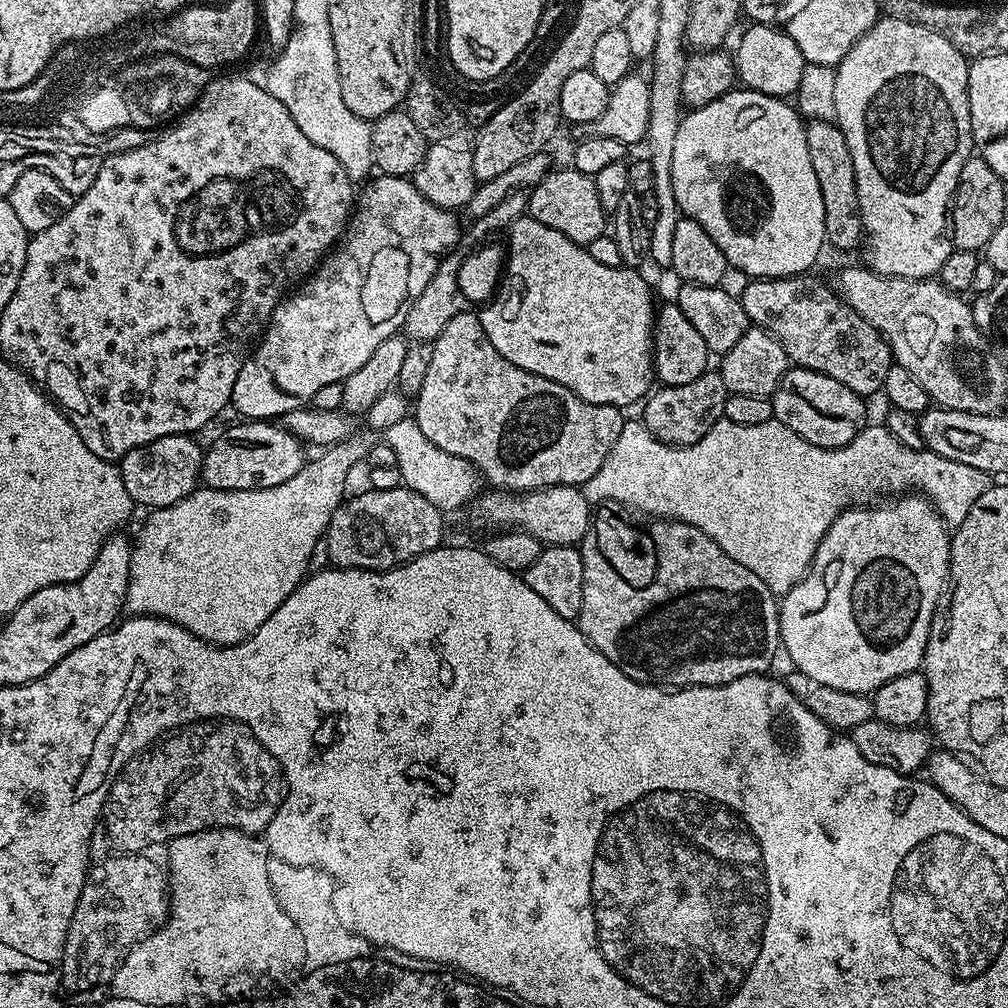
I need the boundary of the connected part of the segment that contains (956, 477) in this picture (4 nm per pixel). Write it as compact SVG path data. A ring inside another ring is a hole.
M628 418L625 419L622 426L622 434L618 434L618 442L614 442L610 454L606 454L606 462L602 462L602 467L599 468L598 474L594 474L594 478L590 478L582 485L582 491L589 504L593 506L603 504L605 500L613 500L619 504L625 504L627 508L648 518L677 520L678 522L686 522L690 526L698 526L698 530L702 530L702 534L706 534L714 542L718 542L718 546L722 546L722 550L726 550L726 554L730 554L730 558L734 558L734 562L742 562L742 566L746 566L746 570L754 570L754 574L758 574L758 578L762 578L762 582L766 582L766 586L772 591L773 596L782 598L806 575L826 530L830 530L834 518L838 518L847 508L861 505L873 498L883 497L885 494L904 494L911 490L913 493L926 496L945 522L959 522L962 518L966 518L966 514L970 514L970 506L974 506L974 502L978 502L978 498L982 494L986 494L989 486L988 473L974 470L974 466L965 466L963 462L950 462L950 458L942 458L942 454L934 454L923 447L908 448L885 426L879 426L879 428L866 426L855 438L846 442L846 446L823 448L806 442L806 438L794 434L794 430L790 430L790 426L778 422L775 418L766 422L758 422L758 426L738 426L738 422L722 419L714 422L714 426L710 426L708 433L698 442L679 448L673 444L663 444L658 438L654 438L654 434L650 434L650 430L646 430L646 426L639 419Z

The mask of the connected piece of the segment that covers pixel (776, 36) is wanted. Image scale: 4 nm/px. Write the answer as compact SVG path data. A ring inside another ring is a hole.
M752 22L747 26L749 28L741 34L740 41L736 44L736 52L734 51L737 81L751 92L781 98L795 97L798 82L802 82L802 70L806 61L794 38L790 38L771 24Z

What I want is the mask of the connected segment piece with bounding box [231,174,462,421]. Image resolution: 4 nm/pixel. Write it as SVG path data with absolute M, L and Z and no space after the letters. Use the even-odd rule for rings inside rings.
M380 174L375 178L369 179L361 188L364 189L361 192L359 189L358 199L354 204L354 211L348 221L347 228L344 230L343 236L340 237L338 243L329 251L328 255L320 261L315 271L291 295L277 304L276 309L272 312L272 319L268 321L262 333L262 339L255 345L254 360L256 356L256 364L245 362L242 370L238 370L238 382L234 382L231 403L231 407L233 409L236 408L237 414L240 415L237 417L243 418L245 421L271 421L273 418L282 418L290 410L298 410L299 408L311 405L316 399L318 390L322 390L322 386L330 386L330 382L342 382L350 374L354 374L354 370L358 370L358 366L363 366L370 359L370 354L374 354L374 349L380 343L386 342L386 338L397 335L403 329L408 307L420 297L422 290L426 290L430 278L434 278L434 270L440 264L441 258L447 256L450 249L455 248L459 242L462 233L462 224L456 221L457 213L447 208L439 208L431 204L419 192L411 179L402 176L386 176Z

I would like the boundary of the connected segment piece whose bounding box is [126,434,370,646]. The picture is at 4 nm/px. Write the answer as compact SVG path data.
M354 434L340 444L323 449L319 454L316 454L313 460L311 457L302 466L302 470L298 470L298 474L294 474L294 478L282 482L282 486L270 486L266 490L214 490L207 486L200 486L186 498L182 498L182 502L174 502L174 506L151 509L147 513L148 517L145 518L144 525L141 526L136 540L134 536L132 569L126 594L127 611L134 616L161 616L164 620L169 620L190 630L190 634L202 638L208 644L227 646L242 642L254 635L258 626L262 626L262 622L266 622L266 618L270 618L270 614L274 614L274 610L278 610L278 606L282 606L282 602L286 602L286 598L290 598L290 594L294 594L296 587L304 581L305 576L309 575L314 546L325 539L330 518L339 510L340 505L346 499L344 483L348 480L348 471L359 460L361 463L368 455L370 440L360 435Z

